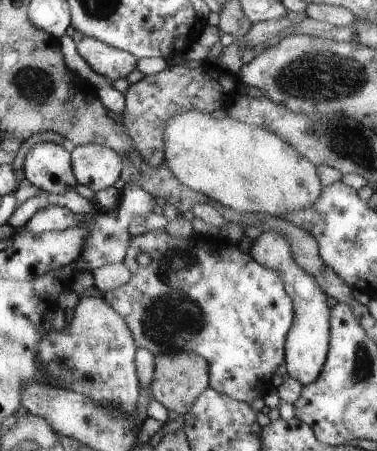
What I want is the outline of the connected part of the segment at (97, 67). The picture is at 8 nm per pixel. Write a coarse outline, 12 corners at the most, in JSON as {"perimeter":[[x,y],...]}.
{"perimeter":[[75,32],[77,52],[112,82],[135,70],[137,57]]}

